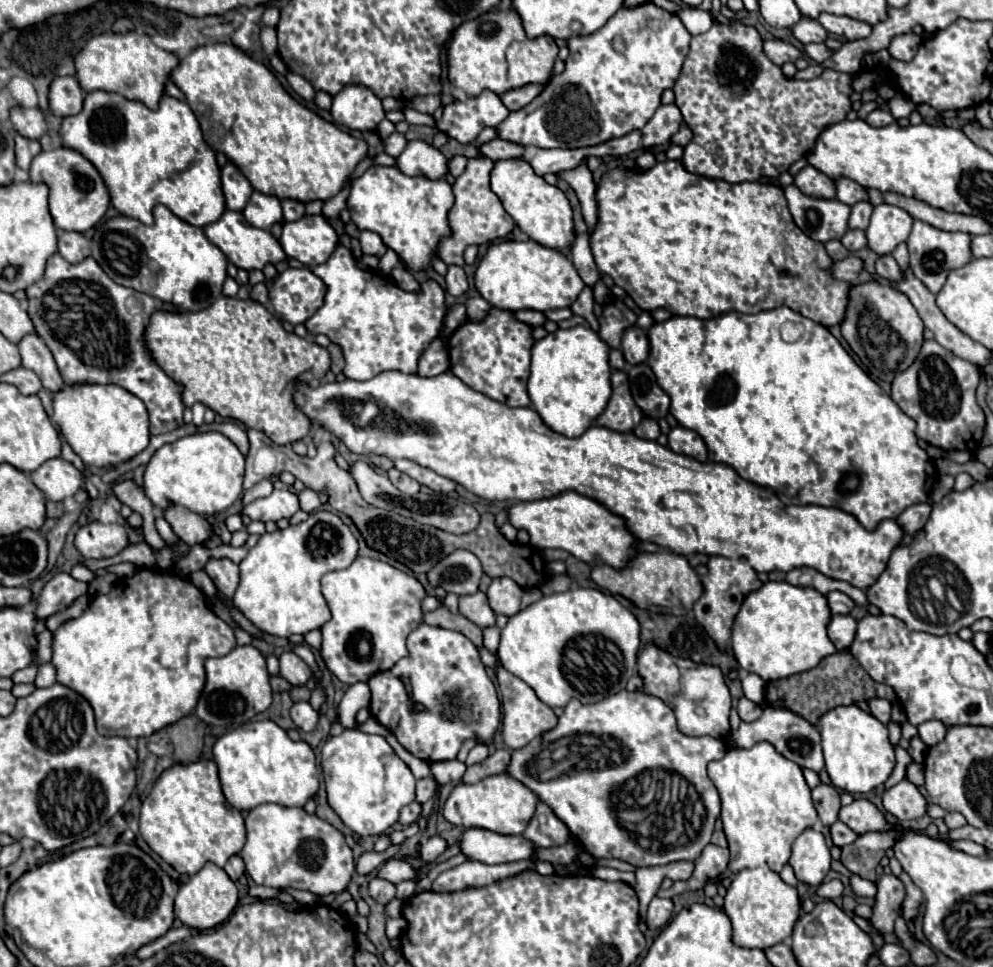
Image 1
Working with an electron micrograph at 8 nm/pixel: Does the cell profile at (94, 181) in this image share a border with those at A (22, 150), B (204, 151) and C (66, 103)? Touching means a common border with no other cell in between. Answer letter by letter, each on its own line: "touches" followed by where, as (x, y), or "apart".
A: touches (33, 159)
B: touches (93, 165)
C: apart

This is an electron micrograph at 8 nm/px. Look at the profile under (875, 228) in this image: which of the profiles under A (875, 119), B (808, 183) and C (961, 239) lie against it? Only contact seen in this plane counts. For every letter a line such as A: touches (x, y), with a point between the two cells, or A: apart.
A: apart
B: apart
C: touches (910, 231)

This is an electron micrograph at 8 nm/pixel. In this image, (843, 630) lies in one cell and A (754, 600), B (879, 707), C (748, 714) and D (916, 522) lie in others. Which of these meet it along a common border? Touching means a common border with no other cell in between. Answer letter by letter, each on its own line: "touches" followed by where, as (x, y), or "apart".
A: touches (827, 634)
B: apart
C: apart
D: apart

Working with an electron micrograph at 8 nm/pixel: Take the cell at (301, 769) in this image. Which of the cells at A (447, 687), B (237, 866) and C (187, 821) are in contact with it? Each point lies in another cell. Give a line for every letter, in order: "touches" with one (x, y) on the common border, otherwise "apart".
A: apart
B: apart
C: touches (221, 787)

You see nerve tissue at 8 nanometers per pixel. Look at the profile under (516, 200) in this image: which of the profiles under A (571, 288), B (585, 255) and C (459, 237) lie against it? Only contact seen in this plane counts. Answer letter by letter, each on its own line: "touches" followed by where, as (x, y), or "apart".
A: touches (549, 247)
B: touches (570, 243)
C: touches (499, 197)

